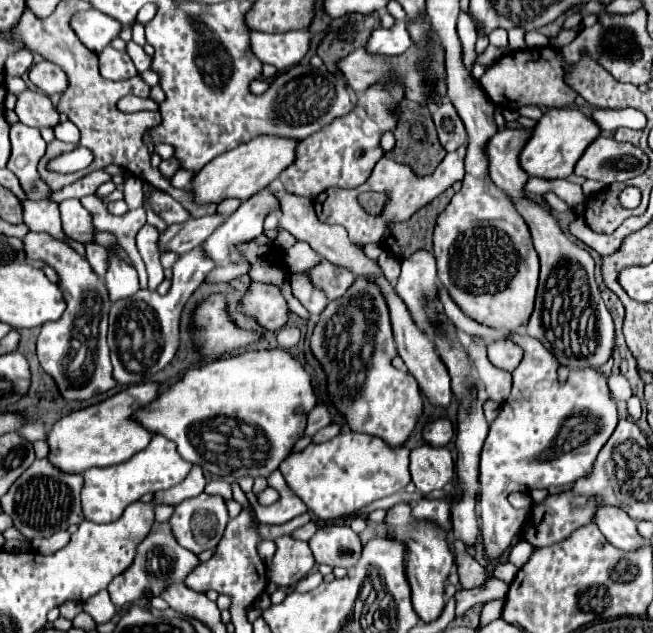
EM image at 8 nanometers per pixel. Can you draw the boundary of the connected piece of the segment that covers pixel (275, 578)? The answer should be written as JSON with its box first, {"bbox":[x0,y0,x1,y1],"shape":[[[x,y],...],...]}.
{"bbox":[268,534,314,586],"shape":[[[292,534],[274,540],[276,554],[268,566],[268,580],[278,586],[292,586],[314,570],[314,556],[306,542],[292,538]]]}

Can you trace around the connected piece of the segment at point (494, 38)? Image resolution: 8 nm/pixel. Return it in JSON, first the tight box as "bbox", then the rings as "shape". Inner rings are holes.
{"bbox":[488,30,508,54],"shape":[[[494,30],[494,34],[488,36],[490,38],[490,44],[500,48],[504,54],[508,54],[508,38],[506,38],[506,32],[504,30]]]}

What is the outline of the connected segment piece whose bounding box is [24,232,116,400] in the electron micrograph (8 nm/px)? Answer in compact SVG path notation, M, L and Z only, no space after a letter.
M28 232L24 236L26 256L32 260L42 260L52 266L58 274L58 286L64 294L66 310L56 322L46 322L38 336L38 360L42 368L56 380L60 394L66 400L86 400L96 392L110 390L116 386L112 378L112 364L106 344L108 310L110 298L104 280L92 270L88 260L80 256L66 242L52 238L44 232Z

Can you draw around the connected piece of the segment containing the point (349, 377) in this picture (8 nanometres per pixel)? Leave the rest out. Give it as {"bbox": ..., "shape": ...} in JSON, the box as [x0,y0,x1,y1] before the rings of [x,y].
{"bbox":[310,276,424,448],"shape":[[[356,276],[348,292],[342,298],[328,302],[328,306],[320,314],[320,320],[310,336],[310,350],[314,358],[322,364],[322,370],[326,372],[326,392],[330,394],[332,406],[344,416],[346,426],[352,432],[378,436],[390,448],[400,448],[410,438],[424,412],[424,404],[416,380],[408,372],[396,370],[390,362],[396,356],[396,342],[390,326],[388,302],[384,302],[380,286],[372,286],[368,278]]]}

